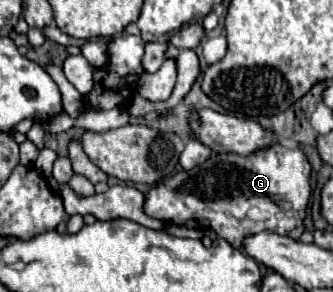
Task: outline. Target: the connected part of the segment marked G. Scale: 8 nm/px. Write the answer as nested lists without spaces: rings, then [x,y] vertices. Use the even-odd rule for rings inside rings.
[[[273,144],[249,156],[233,152],[217,154],[157,184],[145,200],[145,212],[185,228],[211,228],[233,248],[243,250],[243,240],[251,234],[271,230],[283,236],[303,222],[311,196],[309,178],[311,164],[299,148],[291,150]]]

